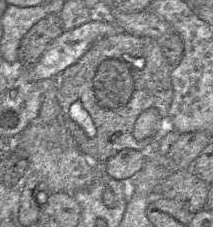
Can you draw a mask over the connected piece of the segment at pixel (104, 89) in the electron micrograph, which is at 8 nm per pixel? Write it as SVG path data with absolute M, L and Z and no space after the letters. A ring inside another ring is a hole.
M119 31L116 35L102 37L96 40L91 47L86 51L86 53L73 65L67 67L58 77L55 77L55 88L56 88L56 96L57 102L60 106L61 113L63 116L64 125L67 130L70 132L71 136L77 143L80 150L84 153L84 155L94 163L105 163L110 157L116 155L119 151L124 149L133 149L138 151L146 151L148 146L155 140L155 133L157 131L153 131L152 134L143 140L137 140L133 136L133 129L136 120L138 117L147 111L148 109L154 108L157 109L159 115L162 118L169 116L169 109L173 100L173 85L171 81L171 70L172 66L168 63L166 58L164 57L161 47L160 41L153 39L151 37L146 36L134 36L124 31ZM73 103L80 103L81 106L88 112L90 117L92 118L92 123L94 125L88 125L88 122L85 121L84 124L79 125L76 123L70 116L70 106Z

